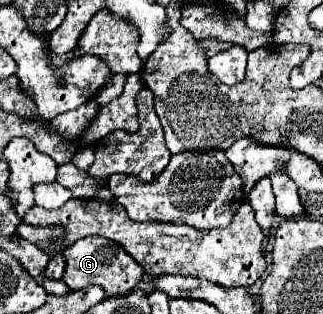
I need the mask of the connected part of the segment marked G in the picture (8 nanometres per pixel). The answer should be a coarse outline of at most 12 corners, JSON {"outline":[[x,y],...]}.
{"outline":[[83,237],[59,251],[63,283],[125,295],[143,269],[123,247]]}

